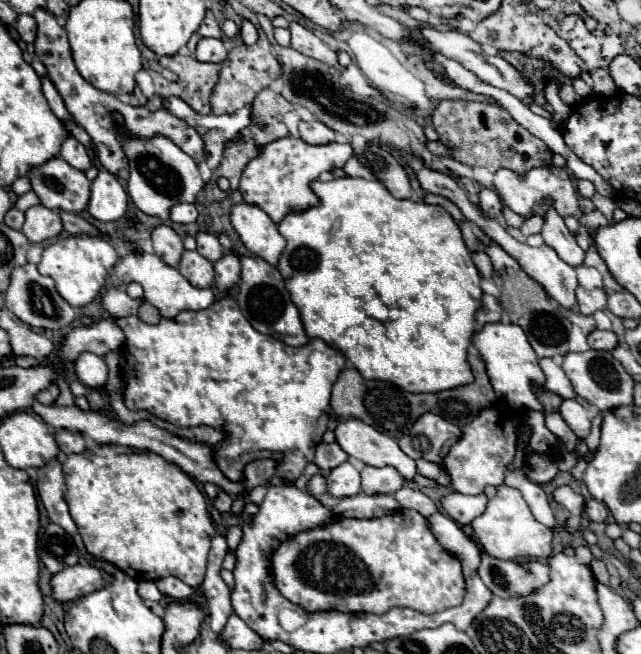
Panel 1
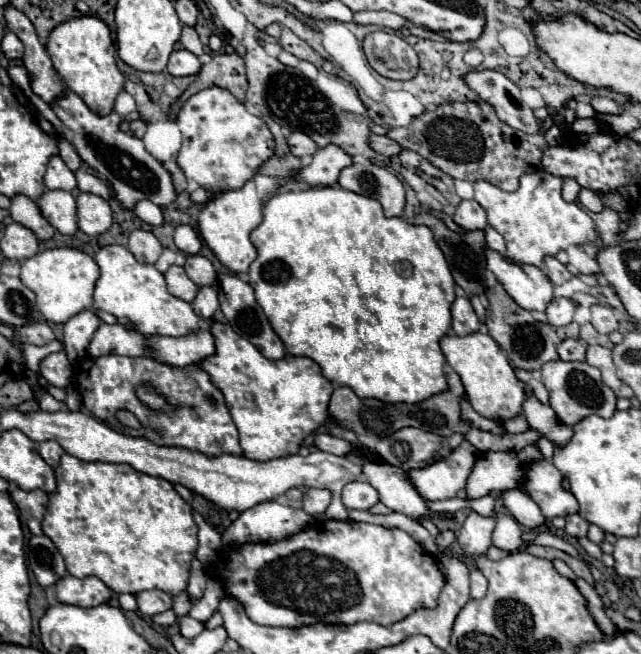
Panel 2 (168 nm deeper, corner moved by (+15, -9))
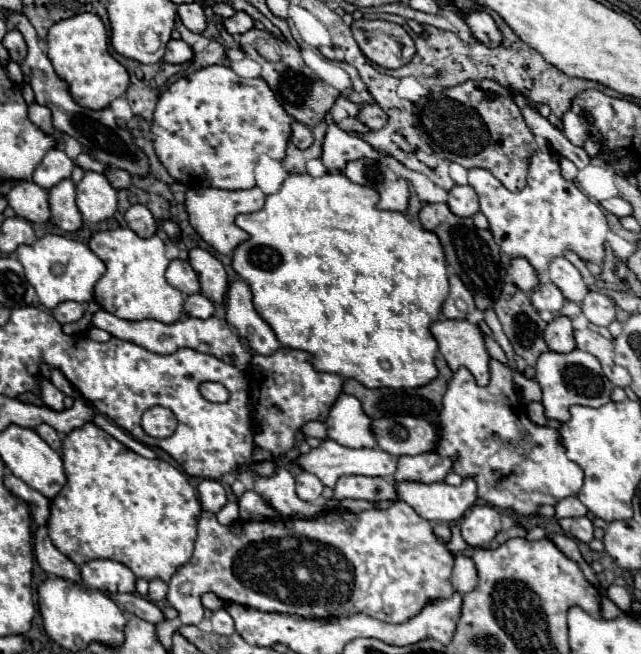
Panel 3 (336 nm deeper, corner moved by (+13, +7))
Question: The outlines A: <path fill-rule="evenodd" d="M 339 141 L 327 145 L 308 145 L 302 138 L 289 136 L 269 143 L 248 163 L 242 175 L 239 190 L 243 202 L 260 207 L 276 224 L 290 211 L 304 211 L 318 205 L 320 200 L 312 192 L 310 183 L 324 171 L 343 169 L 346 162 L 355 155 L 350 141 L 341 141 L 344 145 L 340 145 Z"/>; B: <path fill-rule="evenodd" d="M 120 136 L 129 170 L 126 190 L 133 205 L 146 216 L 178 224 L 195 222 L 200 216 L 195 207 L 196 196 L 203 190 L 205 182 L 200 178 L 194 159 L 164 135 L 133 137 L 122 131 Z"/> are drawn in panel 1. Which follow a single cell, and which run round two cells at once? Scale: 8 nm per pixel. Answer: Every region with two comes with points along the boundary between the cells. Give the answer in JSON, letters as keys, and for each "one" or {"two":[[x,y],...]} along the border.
{"A":"one","B":{"two":[[194,204],[192,202],[177,202],[169,210],[169,219]]}}

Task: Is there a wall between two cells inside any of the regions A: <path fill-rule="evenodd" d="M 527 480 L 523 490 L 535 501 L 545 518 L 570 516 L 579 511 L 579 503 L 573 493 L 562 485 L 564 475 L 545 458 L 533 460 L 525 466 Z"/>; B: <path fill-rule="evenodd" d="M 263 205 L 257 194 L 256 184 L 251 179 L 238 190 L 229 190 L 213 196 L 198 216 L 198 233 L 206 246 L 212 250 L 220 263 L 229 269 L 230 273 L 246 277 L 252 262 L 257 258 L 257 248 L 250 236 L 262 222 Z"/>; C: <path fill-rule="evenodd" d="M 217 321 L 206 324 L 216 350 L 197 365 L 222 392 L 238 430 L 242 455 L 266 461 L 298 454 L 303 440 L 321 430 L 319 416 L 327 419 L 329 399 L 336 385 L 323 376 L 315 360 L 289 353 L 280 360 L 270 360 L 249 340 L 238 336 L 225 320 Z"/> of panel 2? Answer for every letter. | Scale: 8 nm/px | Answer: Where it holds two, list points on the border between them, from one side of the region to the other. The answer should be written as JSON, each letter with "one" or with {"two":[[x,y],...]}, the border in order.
{"A":"one","B":"one","C":"one"}

